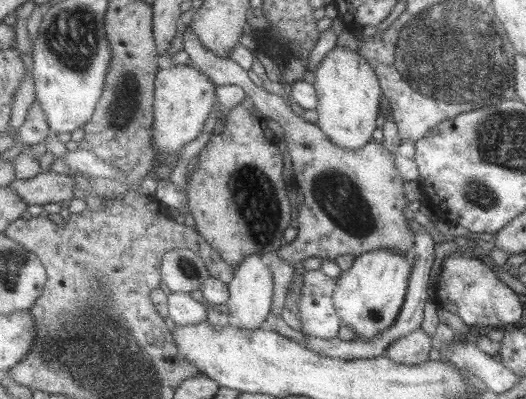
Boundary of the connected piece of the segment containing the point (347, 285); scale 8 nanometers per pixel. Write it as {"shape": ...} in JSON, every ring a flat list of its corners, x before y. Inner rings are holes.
{"shape":[[375,249,354,257,351,266,345,272,340,271,335,278,331,296,331,304,342,324,351,327,357,337,364,339,370,339,390,327,404,302,411,269,411,257,401,251]]}

